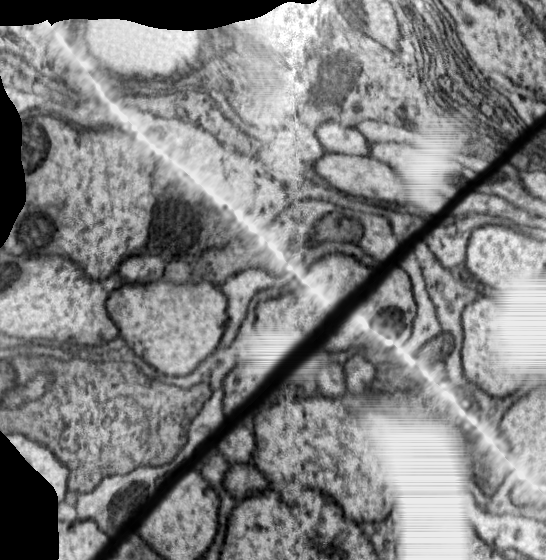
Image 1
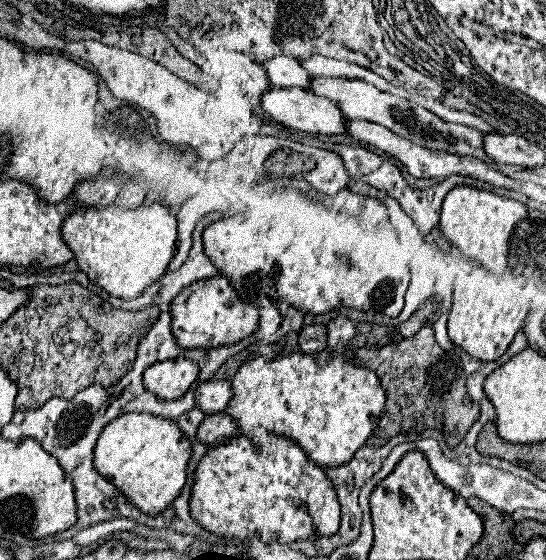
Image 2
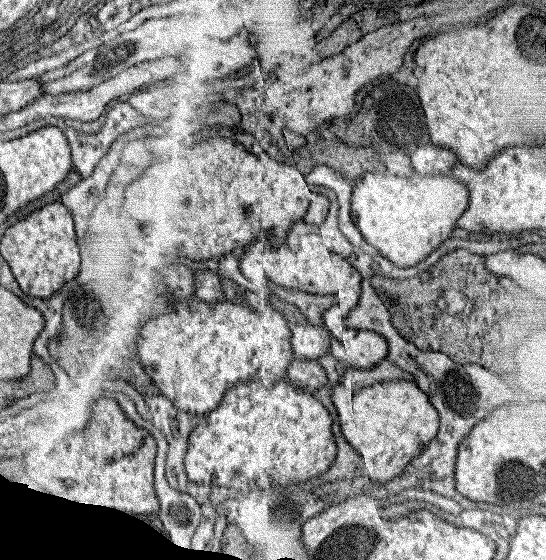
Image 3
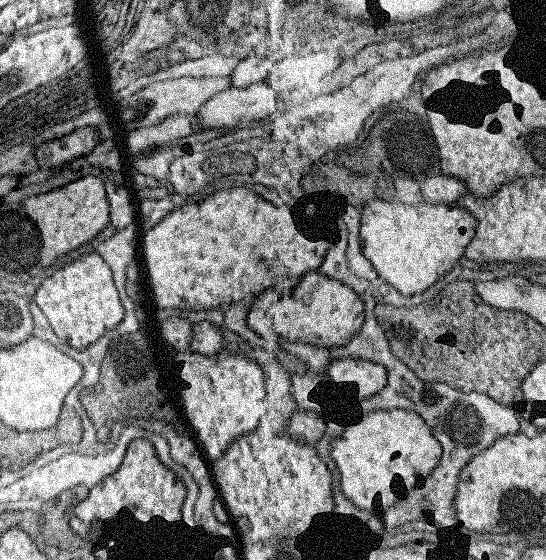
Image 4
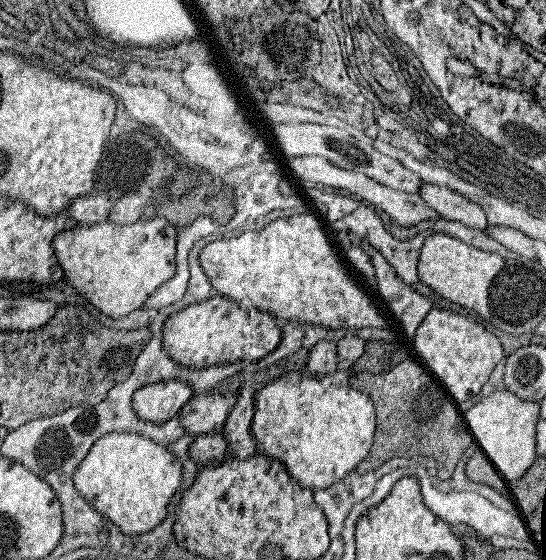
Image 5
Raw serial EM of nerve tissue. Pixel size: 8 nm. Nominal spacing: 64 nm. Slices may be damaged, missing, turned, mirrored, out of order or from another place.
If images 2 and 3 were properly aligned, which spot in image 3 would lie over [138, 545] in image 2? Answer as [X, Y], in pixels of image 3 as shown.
[399, 515]

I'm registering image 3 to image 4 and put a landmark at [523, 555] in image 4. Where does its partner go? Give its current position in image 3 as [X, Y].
[515, 524]

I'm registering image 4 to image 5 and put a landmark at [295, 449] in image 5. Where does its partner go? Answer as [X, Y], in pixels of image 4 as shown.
[219, 423]

